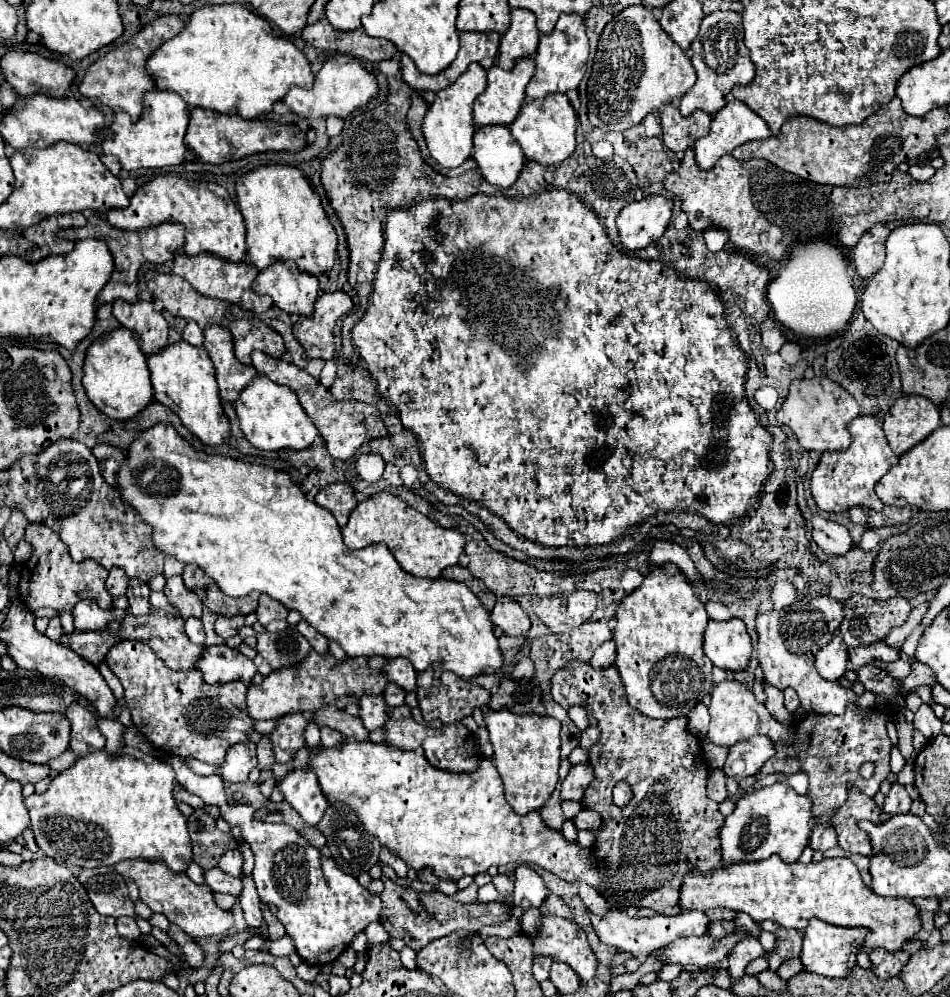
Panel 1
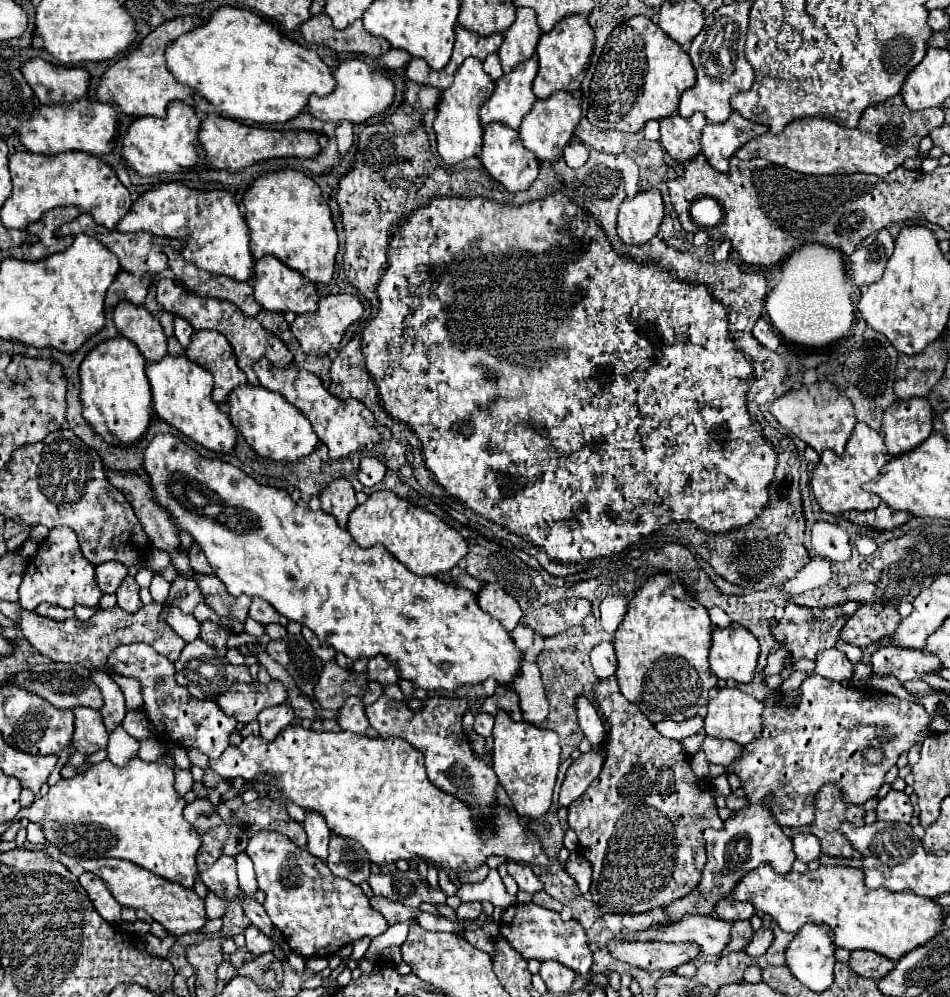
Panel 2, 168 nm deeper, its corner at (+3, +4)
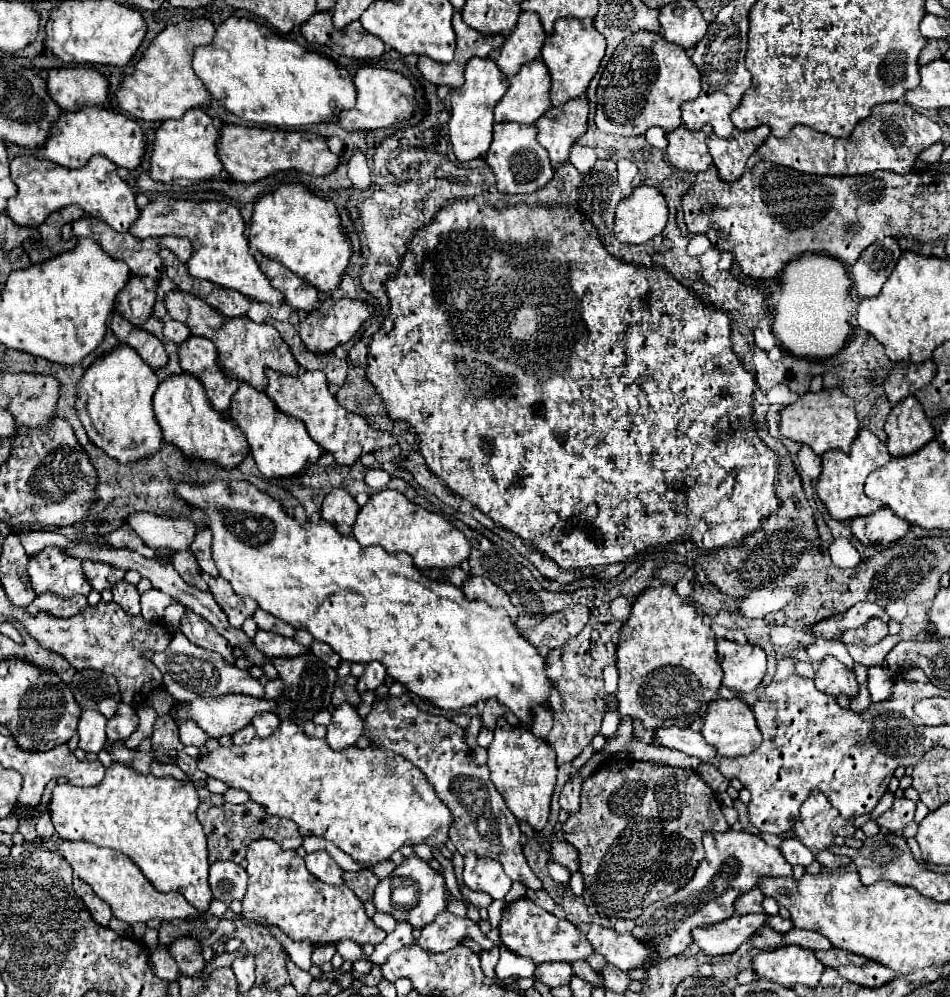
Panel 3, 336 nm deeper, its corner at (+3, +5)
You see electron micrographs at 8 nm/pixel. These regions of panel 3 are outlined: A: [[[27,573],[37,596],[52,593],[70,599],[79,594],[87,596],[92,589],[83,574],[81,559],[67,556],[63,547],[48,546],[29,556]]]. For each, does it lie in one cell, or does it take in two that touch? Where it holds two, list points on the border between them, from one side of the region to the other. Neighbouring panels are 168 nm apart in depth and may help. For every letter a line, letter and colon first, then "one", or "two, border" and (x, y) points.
A: one

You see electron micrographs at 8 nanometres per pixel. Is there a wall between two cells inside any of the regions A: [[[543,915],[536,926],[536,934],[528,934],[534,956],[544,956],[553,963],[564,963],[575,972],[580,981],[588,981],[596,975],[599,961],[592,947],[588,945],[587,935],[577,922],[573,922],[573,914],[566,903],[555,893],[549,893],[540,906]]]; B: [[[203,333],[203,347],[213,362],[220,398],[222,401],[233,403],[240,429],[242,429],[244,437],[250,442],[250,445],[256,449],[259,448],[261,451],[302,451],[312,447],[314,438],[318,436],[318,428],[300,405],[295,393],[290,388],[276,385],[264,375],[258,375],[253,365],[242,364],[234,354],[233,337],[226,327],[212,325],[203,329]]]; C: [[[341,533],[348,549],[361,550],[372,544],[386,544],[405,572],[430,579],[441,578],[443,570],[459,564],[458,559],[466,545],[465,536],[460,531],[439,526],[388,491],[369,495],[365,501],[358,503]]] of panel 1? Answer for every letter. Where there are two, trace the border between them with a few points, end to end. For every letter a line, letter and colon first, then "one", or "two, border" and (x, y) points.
A: two, border (543, 915), (557, 915), (572, 919)
B: two, border (259, 375), (254, 377), (239, 392), (234, 402)
C: one

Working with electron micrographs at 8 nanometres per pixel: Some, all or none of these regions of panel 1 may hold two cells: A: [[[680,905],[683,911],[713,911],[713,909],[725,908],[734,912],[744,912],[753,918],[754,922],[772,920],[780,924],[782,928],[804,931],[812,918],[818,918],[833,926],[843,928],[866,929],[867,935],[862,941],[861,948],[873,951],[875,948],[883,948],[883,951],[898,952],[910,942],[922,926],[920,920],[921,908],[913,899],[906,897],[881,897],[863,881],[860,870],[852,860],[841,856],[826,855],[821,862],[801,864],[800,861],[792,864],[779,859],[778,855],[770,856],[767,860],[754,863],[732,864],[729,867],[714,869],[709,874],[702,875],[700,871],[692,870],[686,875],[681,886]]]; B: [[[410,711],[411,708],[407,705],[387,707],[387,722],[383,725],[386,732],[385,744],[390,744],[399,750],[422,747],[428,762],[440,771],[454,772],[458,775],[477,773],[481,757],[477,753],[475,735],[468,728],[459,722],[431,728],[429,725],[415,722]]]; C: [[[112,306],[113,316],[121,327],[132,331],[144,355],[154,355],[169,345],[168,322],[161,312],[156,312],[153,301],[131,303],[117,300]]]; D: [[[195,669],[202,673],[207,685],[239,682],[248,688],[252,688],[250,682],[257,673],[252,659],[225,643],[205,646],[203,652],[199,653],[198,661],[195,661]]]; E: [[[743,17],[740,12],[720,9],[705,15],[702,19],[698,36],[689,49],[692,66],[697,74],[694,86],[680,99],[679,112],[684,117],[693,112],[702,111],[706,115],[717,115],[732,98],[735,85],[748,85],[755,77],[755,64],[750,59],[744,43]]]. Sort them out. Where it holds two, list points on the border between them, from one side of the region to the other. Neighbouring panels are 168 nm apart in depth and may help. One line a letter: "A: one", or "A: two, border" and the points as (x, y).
A: one
B: one
C: one
D: one
E: one

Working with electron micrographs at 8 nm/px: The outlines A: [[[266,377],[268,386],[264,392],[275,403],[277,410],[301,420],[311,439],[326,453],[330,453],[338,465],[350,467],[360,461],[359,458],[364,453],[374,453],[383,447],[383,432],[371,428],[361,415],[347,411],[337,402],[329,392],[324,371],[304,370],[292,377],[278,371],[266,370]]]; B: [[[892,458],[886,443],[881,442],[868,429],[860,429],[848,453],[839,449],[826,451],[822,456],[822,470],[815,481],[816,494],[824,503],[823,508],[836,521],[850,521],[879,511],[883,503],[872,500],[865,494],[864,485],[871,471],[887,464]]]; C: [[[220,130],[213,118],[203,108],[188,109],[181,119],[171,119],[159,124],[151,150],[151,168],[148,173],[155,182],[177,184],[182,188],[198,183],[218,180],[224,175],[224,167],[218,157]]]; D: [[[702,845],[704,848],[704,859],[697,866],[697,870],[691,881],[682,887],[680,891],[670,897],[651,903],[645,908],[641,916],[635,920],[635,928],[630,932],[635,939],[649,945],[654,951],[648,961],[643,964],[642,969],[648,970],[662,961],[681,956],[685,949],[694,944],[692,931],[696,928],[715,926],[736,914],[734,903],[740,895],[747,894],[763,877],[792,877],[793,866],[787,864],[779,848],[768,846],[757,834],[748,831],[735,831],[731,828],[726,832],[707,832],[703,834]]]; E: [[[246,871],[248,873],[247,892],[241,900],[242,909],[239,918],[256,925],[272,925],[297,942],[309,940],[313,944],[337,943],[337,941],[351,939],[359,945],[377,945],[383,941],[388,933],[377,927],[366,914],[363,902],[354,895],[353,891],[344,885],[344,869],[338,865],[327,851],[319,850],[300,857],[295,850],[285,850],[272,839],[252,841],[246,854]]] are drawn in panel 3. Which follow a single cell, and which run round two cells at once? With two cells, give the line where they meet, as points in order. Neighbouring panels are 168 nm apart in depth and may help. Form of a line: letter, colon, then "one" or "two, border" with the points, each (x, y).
A: one
B: one
C: one
D: one
E: two, border (304, 858), (306, 869), (310, 874), (322, 882), (335, 886), (343, 885)

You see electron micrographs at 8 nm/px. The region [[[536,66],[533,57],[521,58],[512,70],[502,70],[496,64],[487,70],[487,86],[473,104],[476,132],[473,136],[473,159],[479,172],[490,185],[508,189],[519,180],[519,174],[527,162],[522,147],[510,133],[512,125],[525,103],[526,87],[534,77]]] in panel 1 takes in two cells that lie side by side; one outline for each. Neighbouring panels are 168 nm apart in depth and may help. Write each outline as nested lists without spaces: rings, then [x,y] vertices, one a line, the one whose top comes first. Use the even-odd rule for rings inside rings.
[[[533,57],[521,58],[512,70],[502,70],[496,64],[487,70],[487,86],[473,104],[474,123],[477,127],[491,125],[512,125],[525,103],[526,87],[534,77],[536,66]]]
[[[505,125],[477,127],[472,156],[486,182],[504,189],[516,184],[527,162],[522,147]]]

